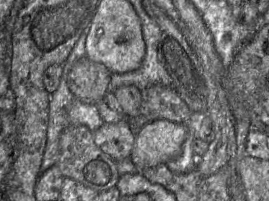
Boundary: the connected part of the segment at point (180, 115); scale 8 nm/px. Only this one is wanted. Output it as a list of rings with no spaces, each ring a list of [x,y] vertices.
[[[154,84],[141,90],[139,113],[127,119],[130,129],[136,134],[154,120],[186,124],[192,113],[173,87]]]

